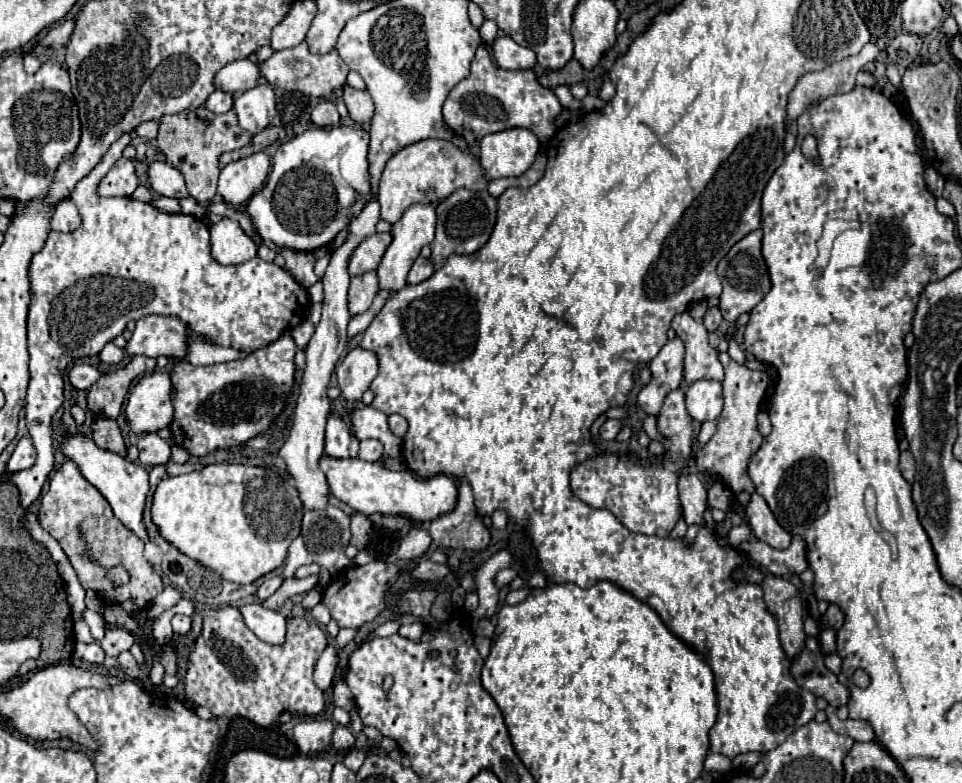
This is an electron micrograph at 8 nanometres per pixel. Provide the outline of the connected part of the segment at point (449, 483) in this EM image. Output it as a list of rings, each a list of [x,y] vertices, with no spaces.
[[[320,458],[320,468],[328,478],[330,492],[346,502],[352,510],[362,514],[386,514],[386,516],[402,516],[416,522],[432,522],[438,516],[450,514],[456,508],[458,486],[452,476],[432,476],[432,478],[414,478],[410,472],[392,472],[380,466],[378,462],[364,462],[358,458]]]

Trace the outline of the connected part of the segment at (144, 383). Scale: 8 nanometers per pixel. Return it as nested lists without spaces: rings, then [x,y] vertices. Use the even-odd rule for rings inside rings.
[[[152,372],[150,376],[142,376],[140,382],[132,388],[126,418],[130,430],[136,434],[158,432],[160,428],[172,422],[172,400],[174,400],[174,384],[168,372]]]

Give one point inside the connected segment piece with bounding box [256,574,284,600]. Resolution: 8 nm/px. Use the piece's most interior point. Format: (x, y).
(269, 586)

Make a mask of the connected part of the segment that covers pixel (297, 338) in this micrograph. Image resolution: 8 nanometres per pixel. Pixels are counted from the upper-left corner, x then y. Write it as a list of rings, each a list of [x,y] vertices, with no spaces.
[[[304,320],[296,328],[292,328],[292,338],[296,342],[296,348],[298,350],[304,350],[312,334],[314,334],[314,324],[310,320]]]

